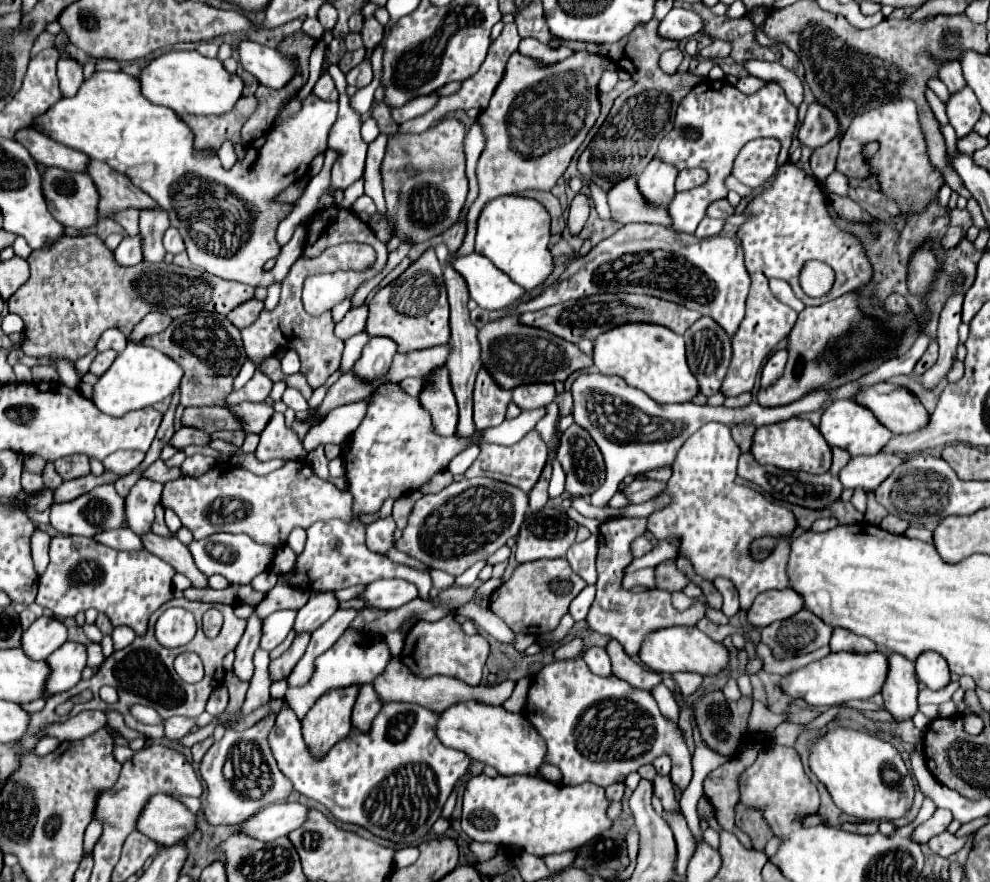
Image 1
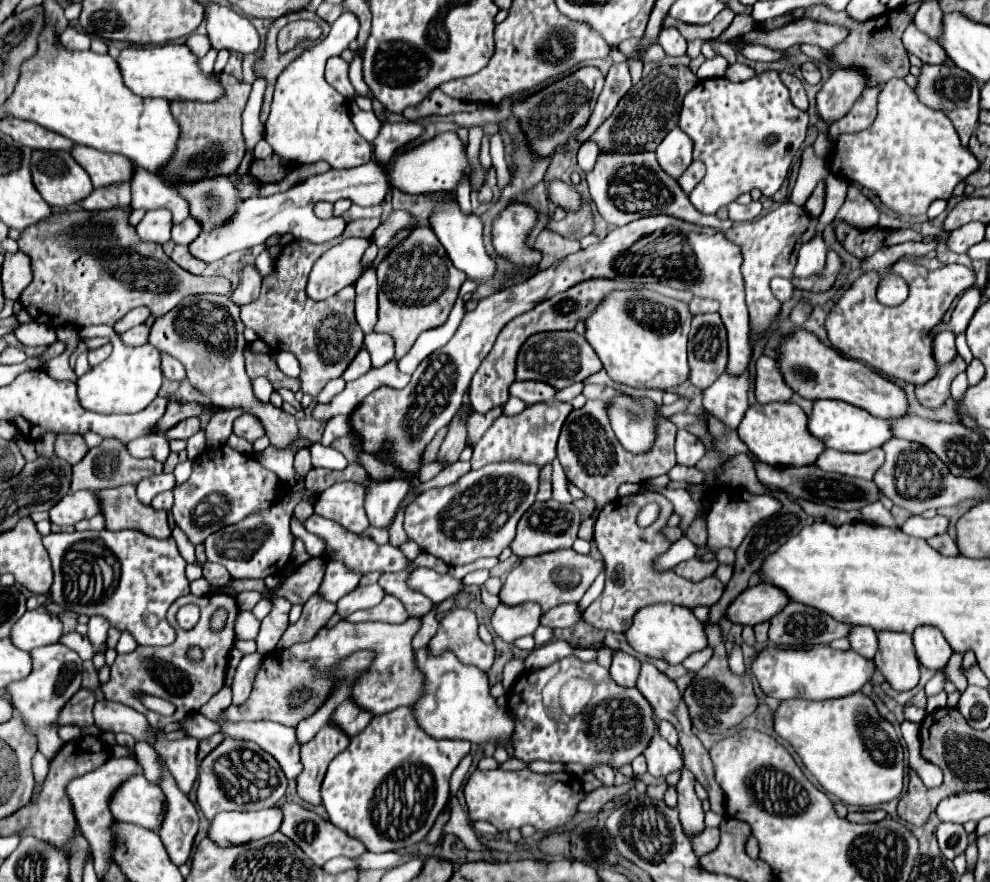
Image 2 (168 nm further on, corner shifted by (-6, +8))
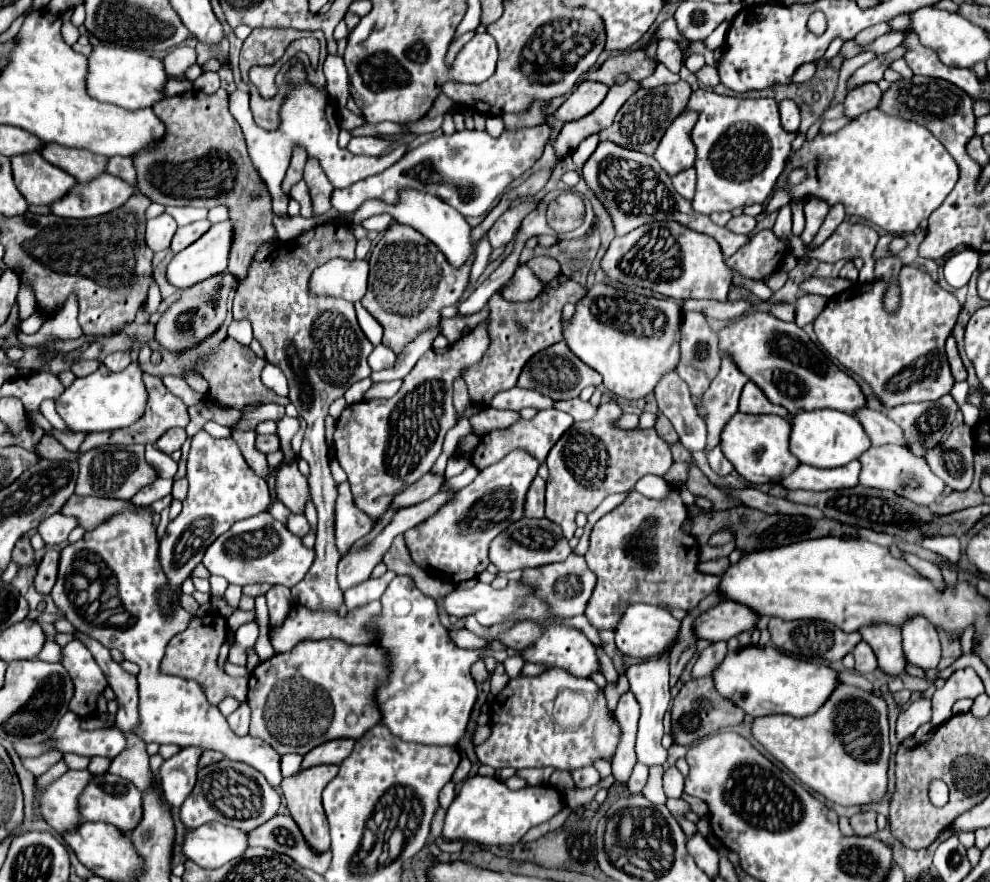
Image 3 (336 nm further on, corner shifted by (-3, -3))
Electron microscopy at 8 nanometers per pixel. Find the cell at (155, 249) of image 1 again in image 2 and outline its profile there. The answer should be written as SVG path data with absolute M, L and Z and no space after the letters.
M138 165L134 167L130 185L132 185L132 207L134 209L166 207L172 211L174 223L180 223L190 215L188 201L176 189L164 185L164 181L160 181L154 173L144 171Z

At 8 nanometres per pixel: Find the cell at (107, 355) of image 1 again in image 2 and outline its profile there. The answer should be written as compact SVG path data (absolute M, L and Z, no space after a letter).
M110 343L104 345L104 347L100 347L100 349L90 351L90 353L88 353L88 363L90 363L90 365L98 365L98 363L102 363L102 361L110 355L110 351L112 351L112 345L110 345Z

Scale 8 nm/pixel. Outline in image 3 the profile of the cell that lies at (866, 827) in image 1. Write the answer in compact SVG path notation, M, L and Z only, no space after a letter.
M859 812L851 816L851 826L857 836L871 836L877 832L877 814L875 812Z

